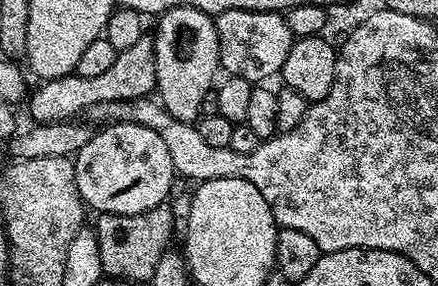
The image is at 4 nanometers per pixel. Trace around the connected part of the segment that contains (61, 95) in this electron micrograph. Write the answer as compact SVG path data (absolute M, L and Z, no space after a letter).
M147 36L136 40L132 48L118 51L116 64L95 78L81 78L73 73L63 78L47 78L38 87L33 87L29 95L30 114L35 123L64 122L85 115L96 104L127 102L153 95L156 90L156 60L154 59L154 39Z

